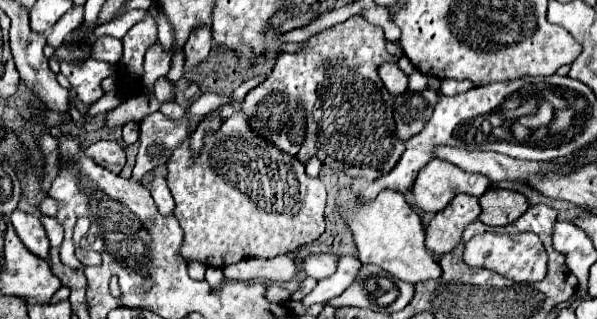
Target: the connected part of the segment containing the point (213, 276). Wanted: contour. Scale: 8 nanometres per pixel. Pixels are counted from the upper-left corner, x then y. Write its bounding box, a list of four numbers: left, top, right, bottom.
[205,267,224,289]

